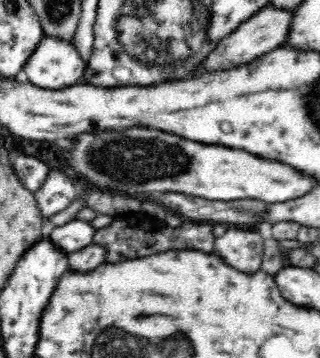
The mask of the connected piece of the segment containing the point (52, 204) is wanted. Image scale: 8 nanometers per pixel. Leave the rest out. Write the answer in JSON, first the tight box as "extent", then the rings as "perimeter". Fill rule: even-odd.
{"extent":[33,170,78,218],"perimeter":[[[51,170],[45,183],[33,195],[41,213],[48,218],[71,205],[78,194],[69,176],[60,170]]]}

